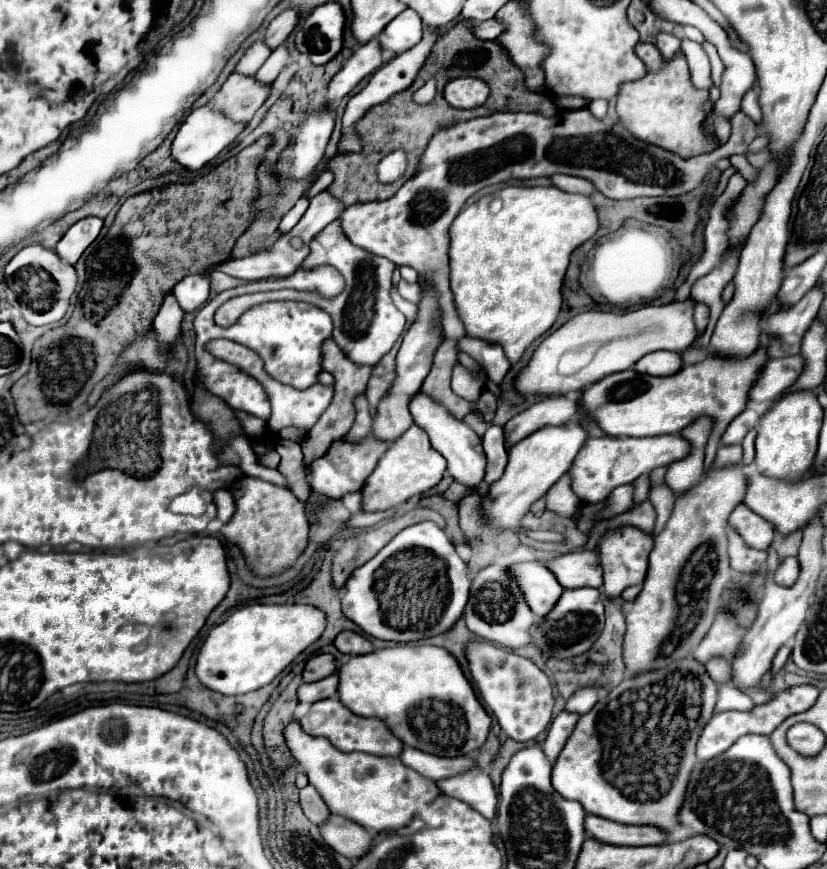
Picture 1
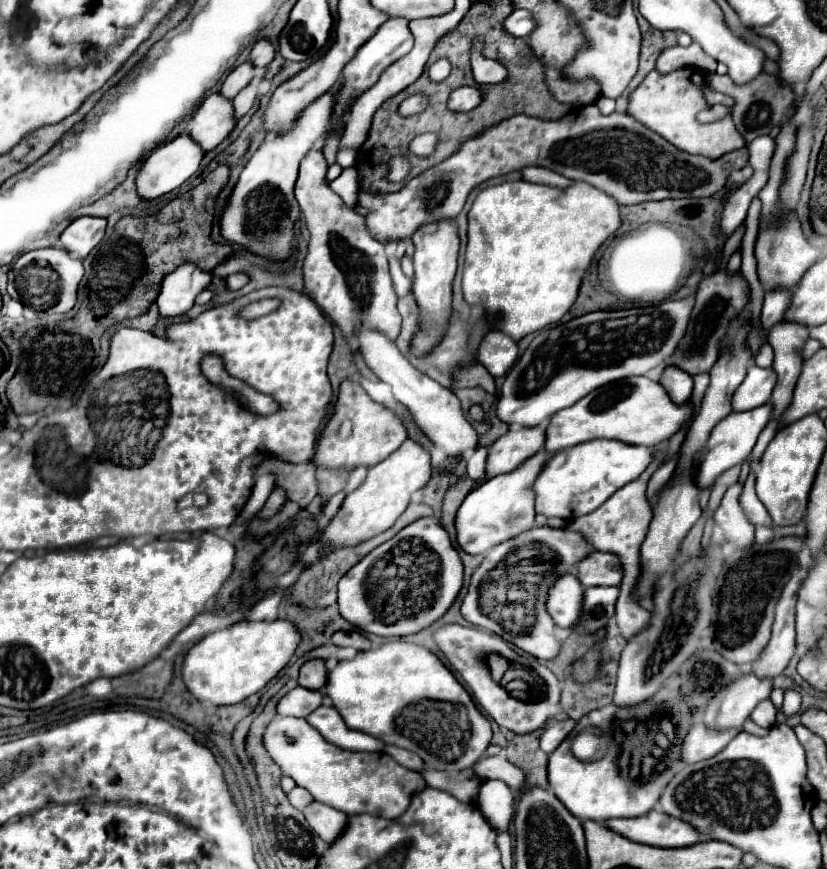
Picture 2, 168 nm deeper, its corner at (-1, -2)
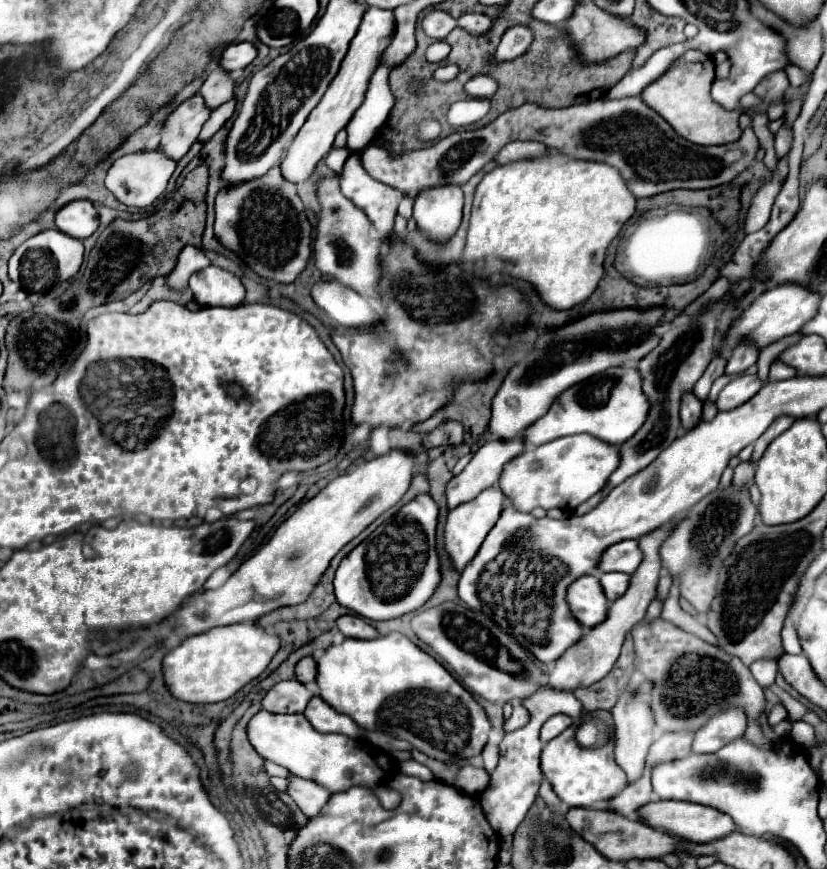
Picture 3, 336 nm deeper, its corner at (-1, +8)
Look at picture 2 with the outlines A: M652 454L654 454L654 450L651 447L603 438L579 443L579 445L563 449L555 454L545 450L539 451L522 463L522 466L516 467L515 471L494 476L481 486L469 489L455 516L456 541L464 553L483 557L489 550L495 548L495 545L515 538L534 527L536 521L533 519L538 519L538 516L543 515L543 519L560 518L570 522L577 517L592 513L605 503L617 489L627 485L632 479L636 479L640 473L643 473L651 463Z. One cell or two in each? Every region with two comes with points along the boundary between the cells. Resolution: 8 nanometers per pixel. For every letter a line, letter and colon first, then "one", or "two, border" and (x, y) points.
A: two, border (552, 455), (543, 464), (531, 486), (531, 490), (534, 493), (533, 508), (538, 515)

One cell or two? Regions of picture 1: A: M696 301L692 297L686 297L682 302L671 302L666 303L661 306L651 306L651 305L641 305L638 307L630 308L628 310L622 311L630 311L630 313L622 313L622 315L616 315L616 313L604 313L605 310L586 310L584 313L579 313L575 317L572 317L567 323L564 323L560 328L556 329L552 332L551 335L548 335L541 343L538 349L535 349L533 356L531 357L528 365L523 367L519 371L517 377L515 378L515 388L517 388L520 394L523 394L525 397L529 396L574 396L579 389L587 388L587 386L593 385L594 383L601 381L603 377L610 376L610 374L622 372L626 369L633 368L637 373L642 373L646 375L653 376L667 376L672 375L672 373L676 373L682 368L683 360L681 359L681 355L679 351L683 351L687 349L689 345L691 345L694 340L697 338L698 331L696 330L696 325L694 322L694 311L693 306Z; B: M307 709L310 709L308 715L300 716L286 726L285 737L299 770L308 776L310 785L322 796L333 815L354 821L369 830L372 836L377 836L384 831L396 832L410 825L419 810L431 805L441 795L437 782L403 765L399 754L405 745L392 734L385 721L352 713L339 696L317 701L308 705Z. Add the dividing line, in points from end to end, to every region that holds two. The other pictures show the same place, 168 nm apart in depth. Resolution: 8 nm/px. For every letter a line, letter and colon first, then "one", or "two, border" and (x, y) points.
A: two, border (678, 352), (667, 349), (648, 352), (633, 367)
B: two, border (298, 718), (297, 723), (307, 733), (323, 736), (343, 752), (360, 751), (398, 758)

